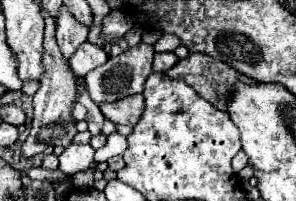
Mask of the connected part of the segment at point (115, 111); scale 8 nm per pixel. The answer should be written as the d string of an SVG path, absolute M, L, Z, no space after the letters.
M136 94L136 96L128 96L116 104L104 104L104 108L100 108L104 112L104 116L108 120L112 120L114 124L130 124L134 126L142 112L144 112L144 96Z

